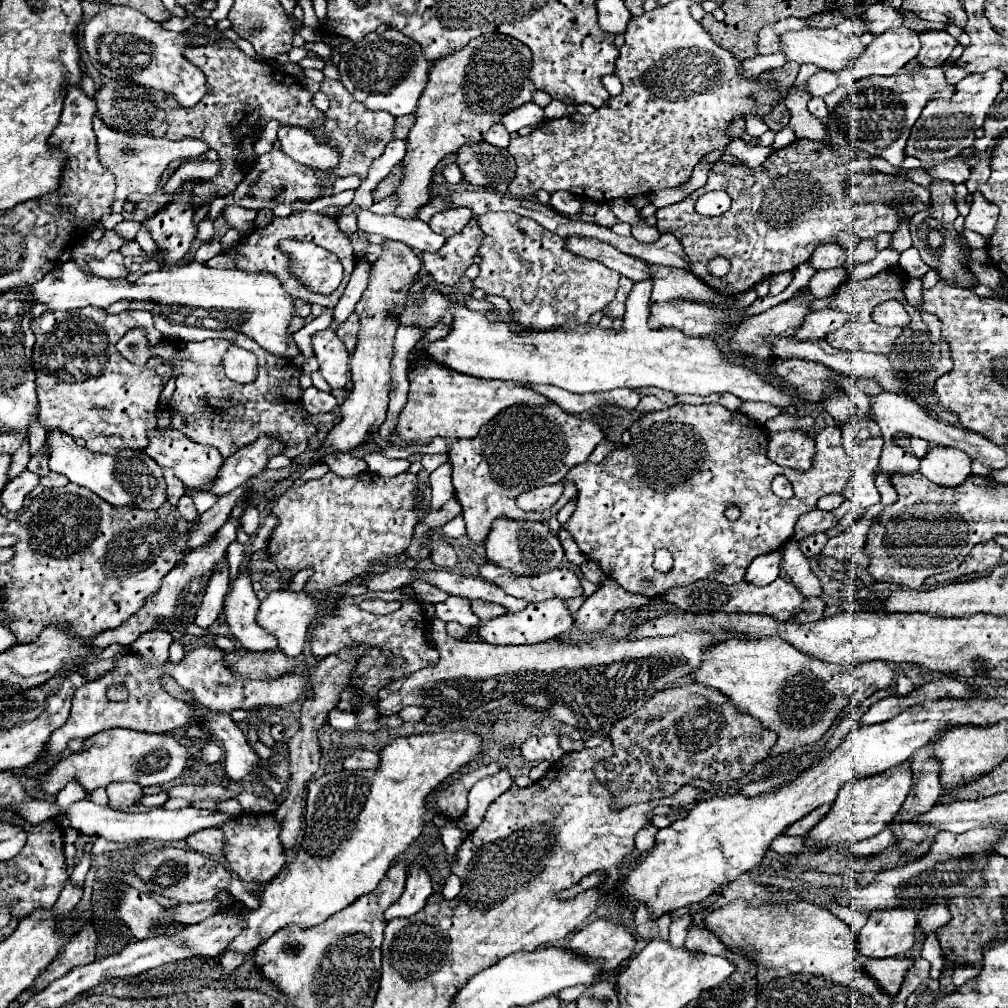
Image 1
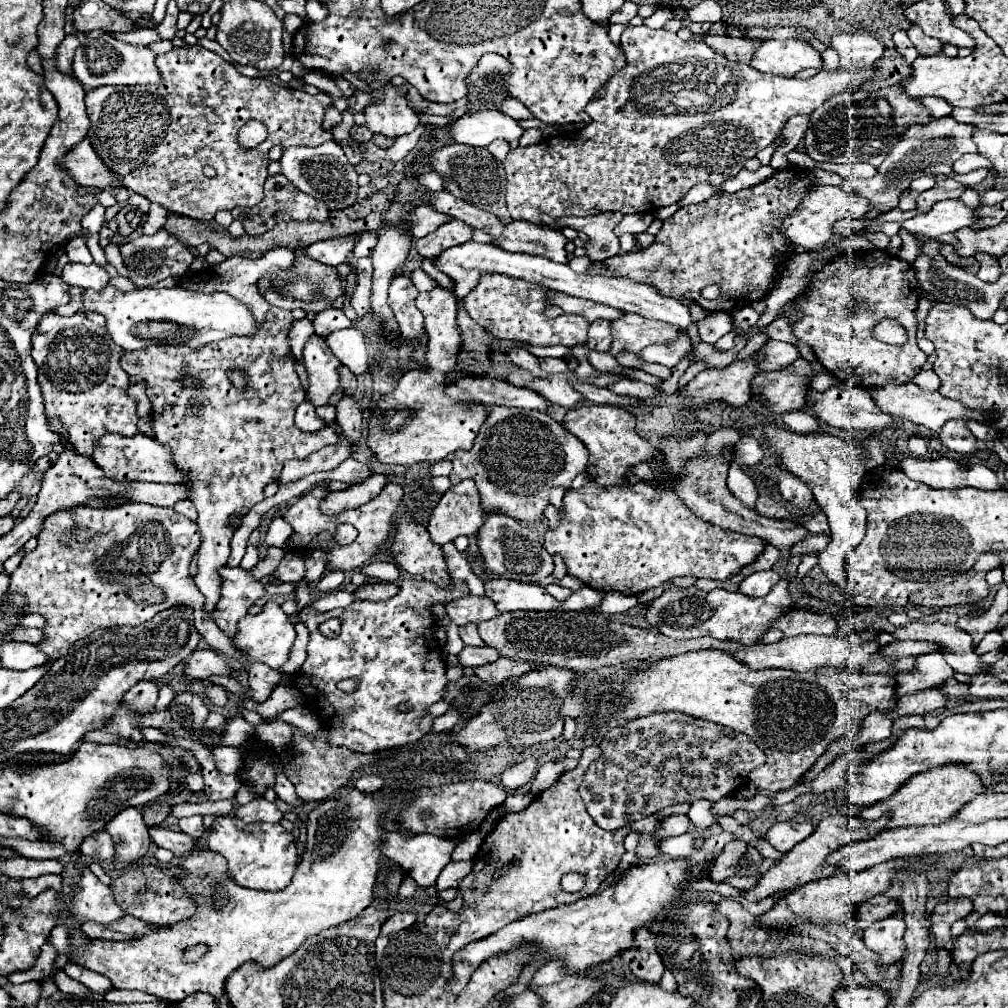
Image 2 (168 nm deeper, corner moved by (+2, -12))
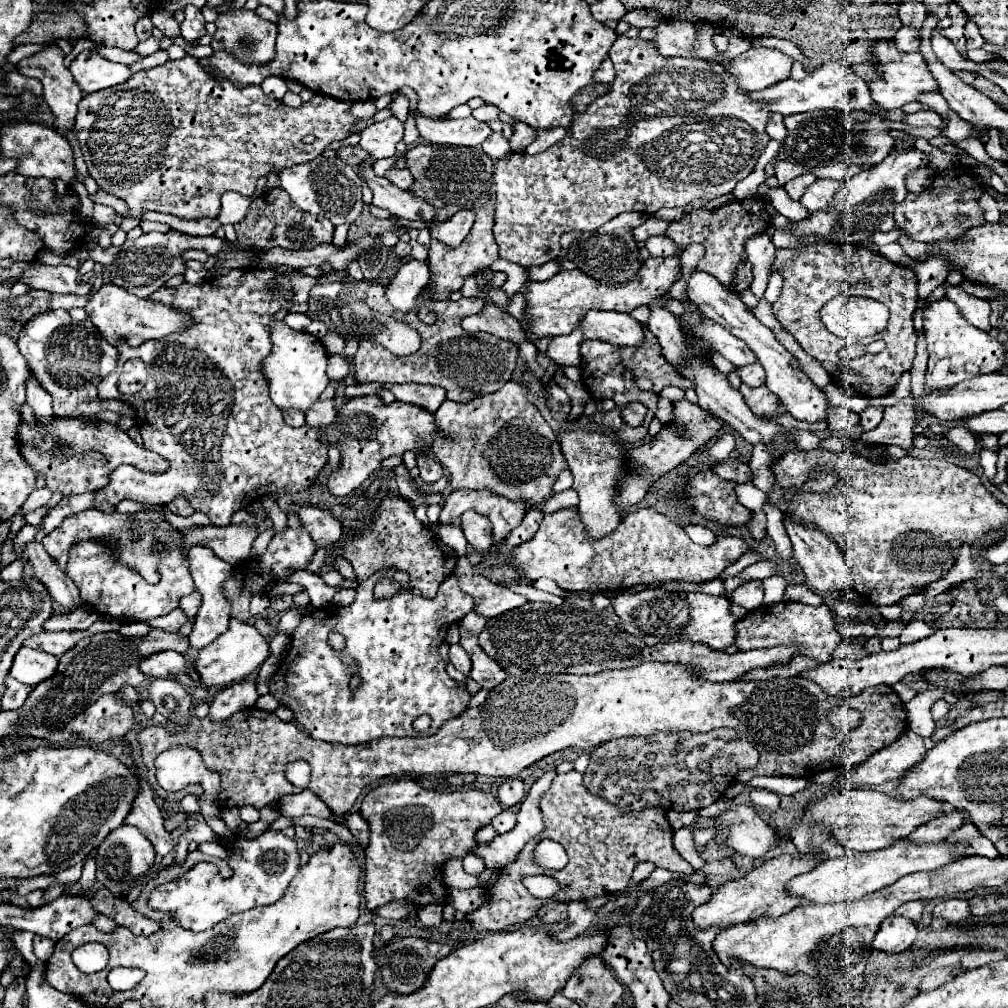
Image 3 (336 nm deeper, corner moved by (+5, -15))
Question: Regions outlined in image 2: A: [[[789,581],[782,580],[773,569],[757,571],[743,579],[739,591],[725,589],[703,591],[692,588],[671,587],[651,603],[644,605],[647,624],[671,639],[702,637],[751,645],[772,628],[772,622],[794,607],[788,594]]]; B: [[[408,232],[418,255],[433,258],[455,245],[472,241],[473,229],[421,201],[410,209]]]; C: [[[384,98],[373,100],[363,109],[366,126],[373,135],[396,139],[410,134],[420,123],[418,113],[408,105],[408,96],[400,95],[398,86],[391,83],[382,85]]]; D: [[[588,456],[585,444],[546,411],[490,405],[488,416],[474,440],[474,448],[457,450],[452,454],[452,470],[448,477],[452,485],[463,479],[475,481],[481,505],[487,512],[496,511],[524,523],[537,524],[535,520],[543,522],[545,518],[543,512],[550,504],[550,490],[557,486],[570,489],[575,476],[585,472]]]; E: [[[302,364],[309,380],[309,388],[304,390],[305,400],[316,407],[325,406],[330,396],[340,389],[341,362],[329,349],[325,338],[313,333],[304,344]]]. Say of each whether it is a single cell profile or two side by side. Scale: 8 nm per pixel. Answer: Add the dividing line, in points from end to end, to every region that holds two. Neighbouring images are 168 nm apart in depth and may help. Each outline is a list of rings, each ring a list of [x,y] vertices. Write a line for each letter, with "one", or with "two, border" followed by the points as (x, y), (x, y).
A: two, border (781, 579), (765, 595), (749, 596), (739, 591)
B: two, border (450, 219), (441, 223), (422, 237), (413, 240)
C: one
D: one
E: one

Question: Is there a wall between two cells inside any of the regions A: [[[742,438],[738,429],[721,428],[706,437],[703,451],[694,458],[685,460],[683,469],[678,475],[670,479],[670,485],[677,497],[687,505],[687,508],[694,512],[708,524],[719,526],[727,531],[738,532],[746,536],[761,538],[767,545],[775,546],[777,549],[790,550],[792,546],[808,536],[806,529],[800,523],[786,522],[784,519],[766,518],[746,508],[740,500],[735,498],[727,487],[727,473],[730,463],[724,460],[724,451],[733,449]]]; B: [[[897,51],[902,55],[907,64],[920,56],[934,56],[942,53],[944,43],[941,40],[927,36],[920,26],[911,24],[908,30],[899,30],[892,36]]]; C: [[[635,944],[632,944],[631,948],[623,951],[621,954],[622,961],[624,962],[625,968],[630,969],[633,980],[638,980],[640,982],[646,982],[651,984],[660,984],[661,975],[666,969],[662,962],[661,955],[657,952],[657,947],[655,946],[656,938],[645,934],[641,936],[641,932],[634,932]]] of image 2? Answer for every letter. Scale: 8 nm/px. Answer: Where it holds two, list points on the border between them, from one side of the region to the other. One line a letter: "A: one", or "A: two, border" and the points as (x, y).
A: one
B: two, border (906, 31), (906, 36), (919, 54)
C: one

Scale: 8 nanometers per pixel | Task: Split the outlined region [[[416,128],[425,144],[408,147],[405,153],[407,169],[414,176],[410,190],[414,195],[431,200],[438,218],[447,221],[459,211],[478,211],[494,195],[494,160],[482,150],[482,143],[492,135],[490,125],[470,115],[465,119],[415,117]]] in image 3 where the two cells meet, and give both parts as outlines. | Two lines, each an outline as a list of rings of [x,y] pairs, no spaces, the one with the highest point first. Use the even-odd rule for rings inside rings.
[[[470,115],[465,119],[415,117],[416,128],[425,142],[440,146],[481,146],[492,129],[484,121]]]
[[[426,142],[409,146],[405,158],[407,169],[414,176],[410,190],[414,195],[431,200],[438,215],[435,221],[447,221],[463,210],[476,212],[494,195],[494,160],[484,154],[481,146],[440,146]]]

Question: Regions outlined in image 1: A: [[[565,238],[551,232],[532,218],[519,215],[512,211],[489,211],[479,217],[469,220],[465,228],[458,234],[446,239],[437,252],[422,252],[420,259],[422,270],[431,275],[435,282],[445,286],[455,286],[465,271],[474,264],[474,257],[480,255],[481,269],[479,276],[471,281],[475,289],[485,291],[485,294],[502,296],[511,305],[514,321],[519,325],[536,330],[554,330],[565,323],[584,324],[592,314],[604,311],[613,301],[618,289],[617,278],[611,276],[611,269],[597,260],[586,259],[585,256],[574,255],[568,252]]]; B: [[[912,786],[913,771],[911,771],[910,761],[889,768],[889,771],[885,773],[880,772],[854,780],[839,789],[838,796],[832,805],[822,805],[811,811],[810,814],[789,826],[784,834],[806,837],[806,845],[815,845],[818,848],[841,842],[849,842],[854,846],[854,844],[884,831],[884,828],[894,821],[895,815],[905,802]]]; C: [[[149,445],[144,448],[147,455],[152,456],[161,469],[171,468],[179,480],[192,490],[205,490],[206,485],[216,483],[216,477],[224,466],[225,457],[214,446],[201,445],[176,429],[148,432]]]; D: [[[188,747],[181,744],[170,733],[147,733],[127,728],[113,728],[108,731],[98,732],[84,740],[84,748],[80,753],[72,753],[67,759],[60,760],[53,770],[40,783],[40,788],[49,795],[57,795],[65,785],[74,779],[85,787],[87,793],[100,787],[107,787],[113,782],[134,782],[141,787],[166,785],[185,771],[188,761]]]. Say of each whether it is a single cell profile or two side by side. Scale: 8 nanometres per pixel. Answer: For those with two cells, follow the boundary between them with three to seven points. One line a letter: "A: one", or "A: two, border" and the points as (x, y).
A: two, border (478, 217), (479, 228), (484, 234), (478, 247), (478, 254)
B: two, border (831, 805), (828, 811), (808, 832), (806, 837)
C: one
D: one

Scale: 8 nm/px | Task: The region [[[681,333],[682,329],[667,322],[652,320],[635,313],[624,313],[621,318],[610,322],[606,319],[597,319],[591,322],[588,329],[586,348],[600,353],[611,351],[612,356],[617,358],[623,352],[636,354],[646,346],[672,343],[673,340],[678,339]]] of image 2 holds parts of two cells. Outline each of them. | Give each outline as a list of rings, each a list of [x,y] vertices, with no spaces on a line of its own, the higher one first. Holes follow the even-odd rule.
[[[624,313],[621,318],[611,320],[610,324],[612,335],[611,352],[614,358],[617,358],[617,356],[623,354],[623,352],[633,352],[633,354],[636,354],[646,346],[672,343],[672,341],[678,339],[682,333],[682,329],[675,327],[675,325],[645,318],[635,313]]]
[[[597,319],[594,322],[591,322],[588,329],[586,348],[600,353],[611,351],[611,324],[608,320]]]

